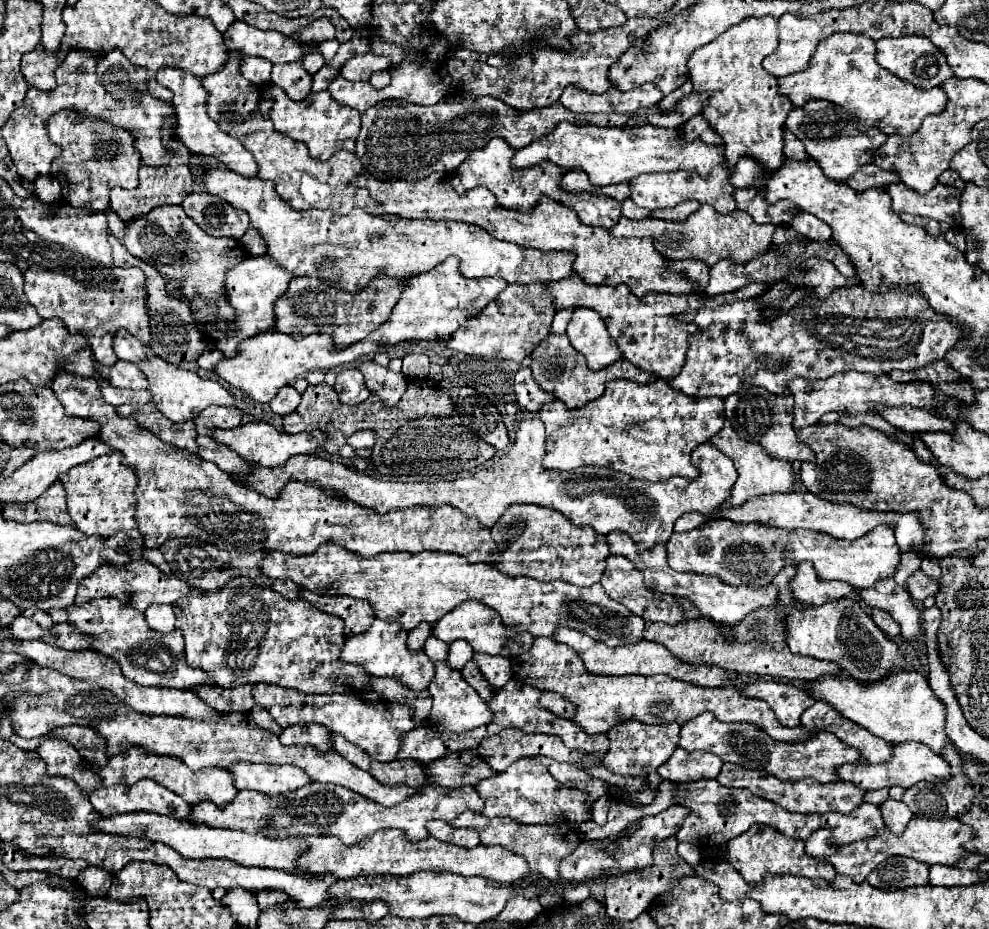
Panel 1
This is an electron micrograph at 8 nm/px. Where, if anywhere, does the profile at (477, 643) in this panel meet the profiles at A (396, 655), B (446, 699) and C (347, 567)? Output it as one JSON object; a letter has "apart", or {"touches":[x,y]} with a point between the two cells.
{"A":"apart","B":"apart","C":{"touches":[492,609]}}

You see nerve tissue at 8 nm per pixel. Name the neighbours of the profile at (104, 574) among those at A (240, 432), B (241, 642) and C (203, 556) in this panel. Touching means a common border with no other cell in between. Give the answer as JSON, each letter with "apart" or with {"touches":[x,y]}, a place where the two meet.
{"A":"apart","B":{"touches":[182,596]},"C":{"touches":[184,582]}}

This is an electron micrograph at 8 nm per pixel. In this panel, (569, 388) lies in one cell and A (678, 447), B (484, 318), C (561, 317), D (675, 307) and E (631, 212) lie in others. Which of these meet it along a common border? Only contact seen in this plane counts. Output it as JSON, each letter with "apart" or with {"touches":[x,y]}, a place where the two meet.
{"A":{"touches":[604,390]},"B":{"touches":[538,344]},"C":{"touches":[556,334]},"D":{"touches":[639,368]},"E":"apart"}

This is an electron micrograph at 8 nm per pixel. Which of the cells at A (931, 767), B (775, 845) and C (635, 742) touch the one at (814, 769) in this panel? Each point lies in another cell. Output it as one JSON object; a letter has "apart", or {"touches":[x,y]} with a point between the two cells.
{"A":{"touches":[844,764]},"B":"apart","C":{"touches":[678,736]}}

